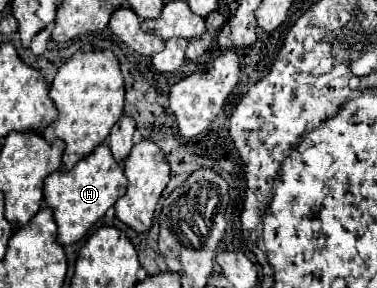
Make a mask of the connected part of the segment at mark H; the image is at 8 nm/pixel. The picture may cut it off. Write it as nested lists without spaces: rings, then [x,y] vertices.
[[[107,143],[97,145],[97,149],[85,155],[71,171],[59,169],[45,177],[45,203],[53,209],[53,219],[57,223],[61,245],[71,245],[79,241],[89,227],[105,215],[105,211],[121,197],[127,189],[127,177],[119,161],[115,161]]]

